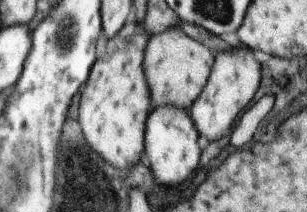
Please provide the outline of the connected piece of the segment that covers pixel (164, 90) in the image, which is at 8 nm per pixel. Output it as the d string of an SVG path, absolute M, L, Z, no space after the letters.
M174 26L153 35L145 48L143 68L152 90L154 108L168 104L187 110L204 90L212 66L212 54L208 47L186 36L181 28Z

